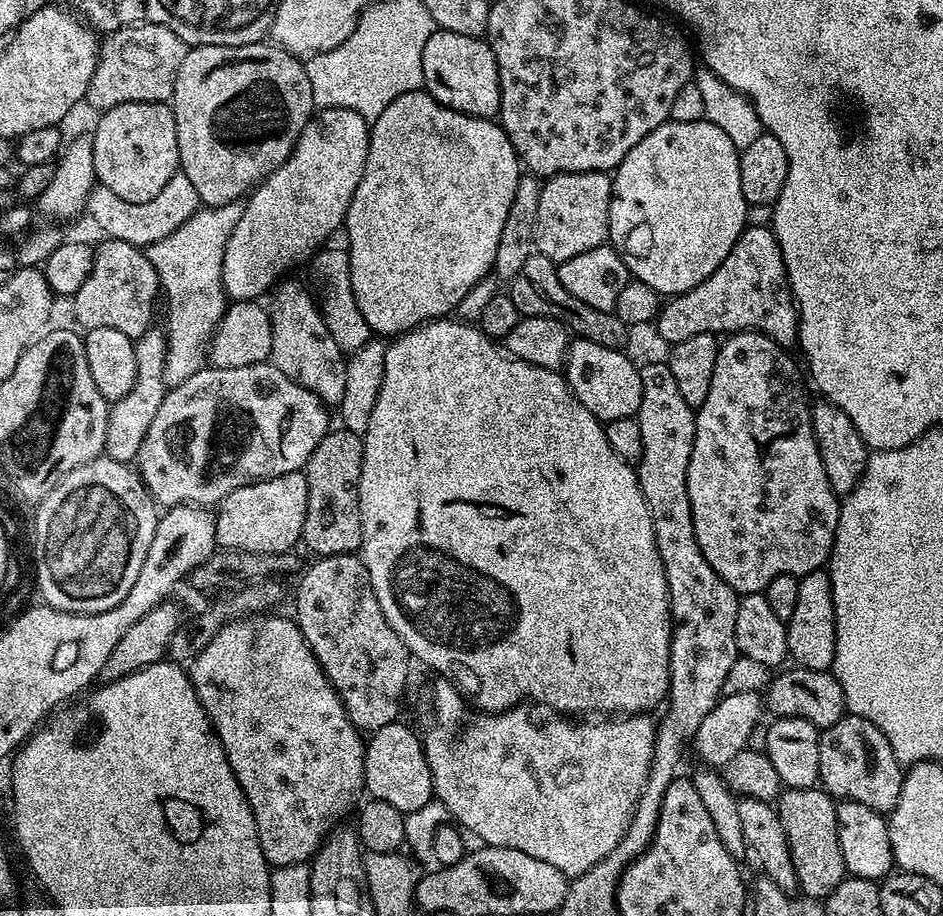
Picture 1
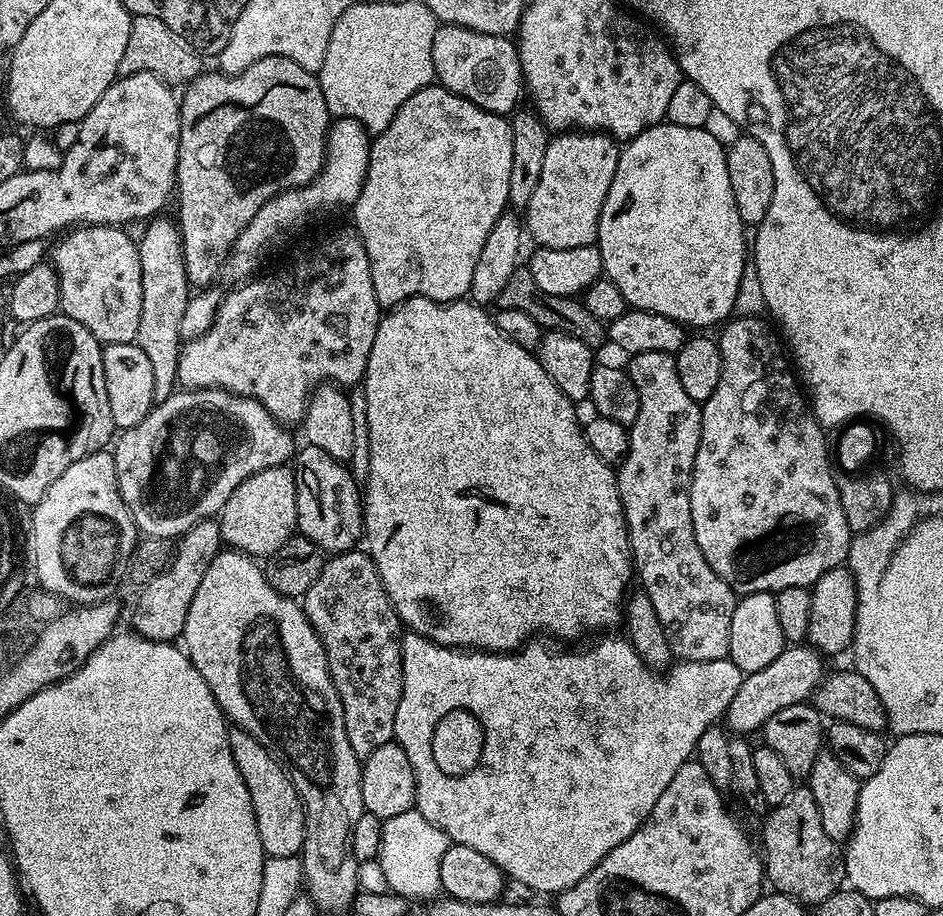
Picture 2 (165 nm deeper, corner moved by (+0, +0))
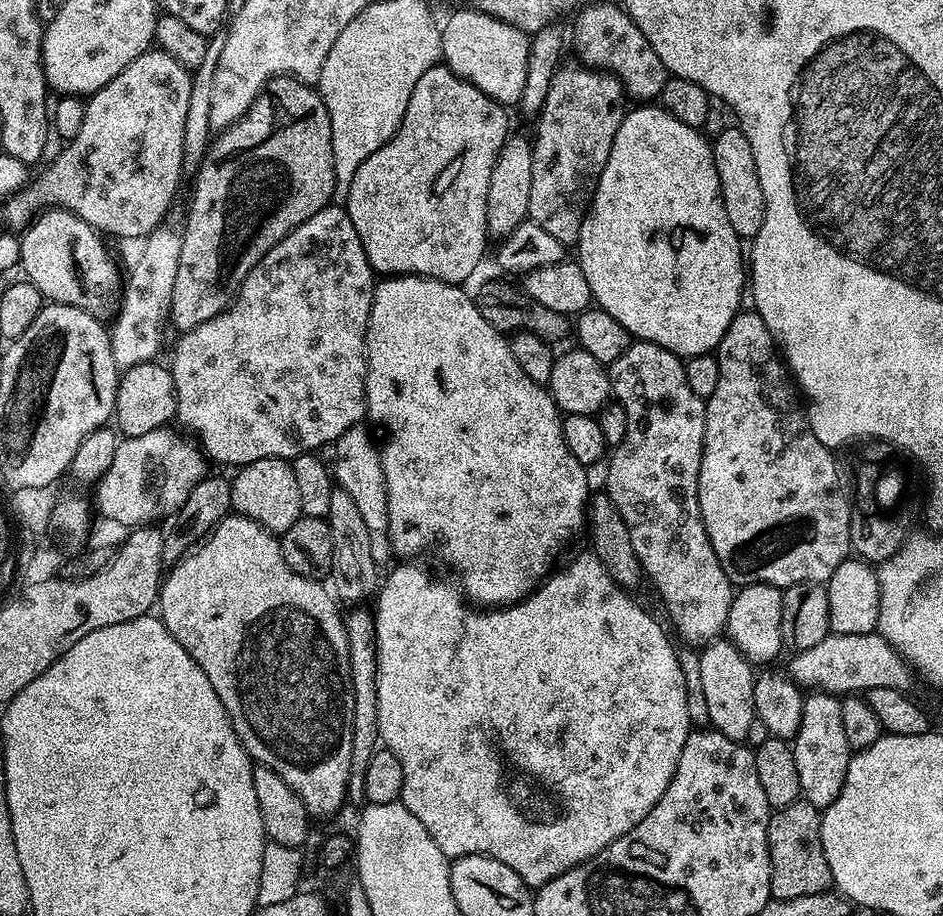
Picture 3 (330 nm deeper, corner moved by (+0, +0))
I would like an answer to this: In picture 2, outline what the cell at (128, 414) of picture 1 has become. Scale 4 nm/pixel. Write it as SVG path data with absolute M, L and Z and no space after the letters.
M160 214L149 219L144 227L144 233L138 236L142 266L142 318L138 318L138 334L134 343L150 362L154 373L154 398L159 402L170 398L178 388L176 375L182 347L179 327L190 297L190 285L179 223Z

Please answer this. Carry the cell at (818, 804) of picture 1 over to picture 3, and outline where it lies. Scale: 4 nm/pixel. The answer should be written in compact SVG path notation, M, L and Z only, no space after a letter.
M803 798L790 806L777 808L768 818L768 849L772 863L772 899L802 898L802 894L827 892L833 887L830 866L822 850L820 837L821 809Z

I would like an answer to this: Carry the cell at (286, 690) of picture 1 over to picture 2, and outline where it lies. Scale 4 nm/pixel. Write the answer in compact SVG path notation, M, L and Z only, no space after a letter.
M233 727L228 733L230 754L234 754L234 766L238 766L238 774L242 774L242 782L246 782L246 790L250 790L250 802L254 806L254 818L258 822L258 838L262 838L265 857L300 856L304 847L304 807L300 801L294 782L288 777L288 771L271 756L249 732Z

